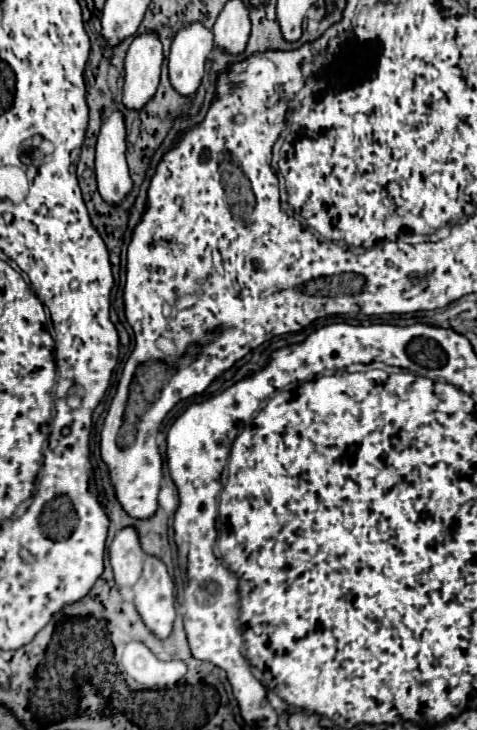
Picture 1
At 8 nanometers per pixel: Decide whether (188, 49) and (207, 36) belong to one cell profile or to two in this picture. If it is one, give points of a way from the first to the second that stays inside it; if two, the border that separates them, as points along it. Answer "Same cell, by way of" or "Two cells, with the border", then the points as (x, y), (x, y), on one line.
Same cell, by way of (196, 38)

